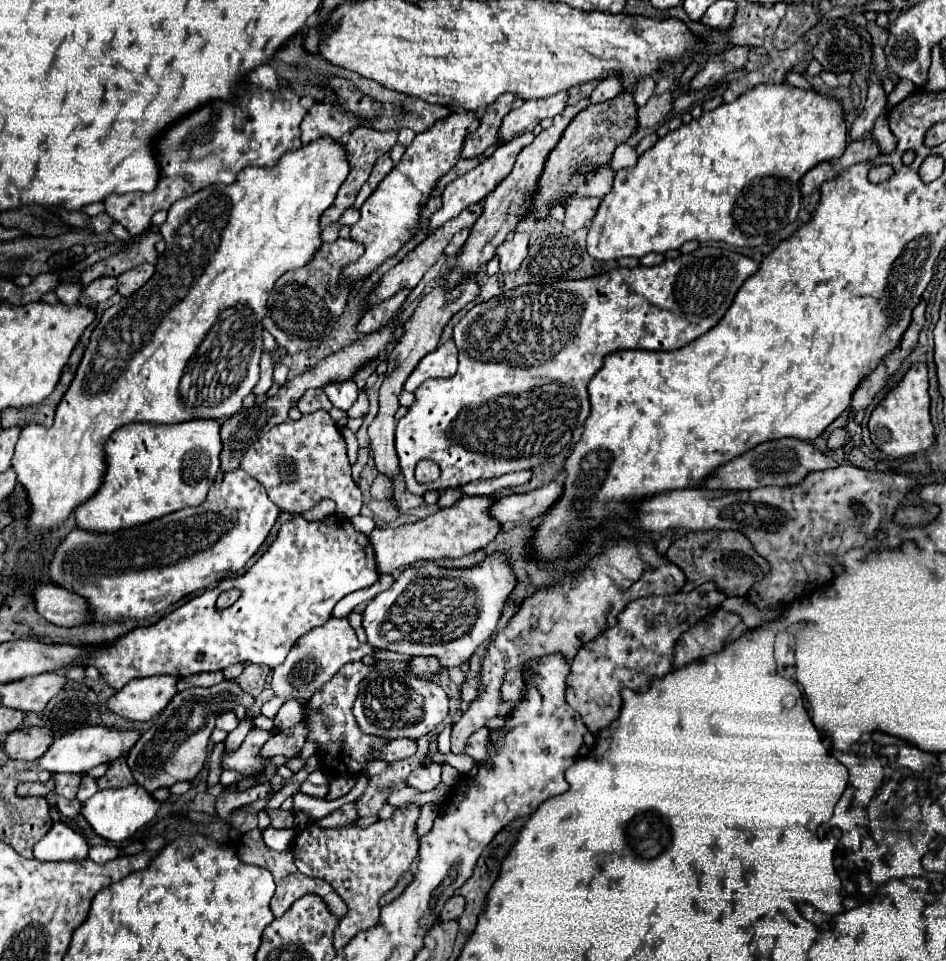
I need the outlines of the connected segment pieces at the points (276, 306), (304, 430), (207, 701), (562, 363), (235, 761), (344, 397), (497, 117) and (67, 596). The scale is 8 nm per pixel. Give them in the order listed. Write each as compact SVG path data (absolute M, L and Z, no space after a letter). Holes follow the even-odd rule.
M336 239L334 243L324 243L322 251L318 251L318 255L306 263L306 267L288 271L276 281L262 325L290 355L308 351L320 341L328 339L350 295L350 287L338 285L338 275L342 267L354 263L362 253L364 249L360 243L354 243L352 239Z
M326 411L302 415L298 421L288 419L262 435L242 457L240 467L254 475L264 487L268 497L292 515L314 507L320 499L336 501L336 511L354 517L362 507L362 493L352 479L350 463L346 457L346 441Z
M222 681L208 689L192 687L176 693L172 701L162 709L156 723L146 733L142 733L142 737L126 755L134 783L144 787L148 793L154 793L156 789L170 787L178 781L192 781L208 759L208 739L218 713L232 711L236 705L250 709L254 705L254 697L244 693L232 681Z
M700 247L688 255L680 255L678 259L668 259L660 265L654 267L634 267L634 269L614 269L602 275L594 275L594 277L586 277L586 279L566 279L566 281L556 281L550 285L520 285L516 289L504 291L498 297L492 297L484 303L474 305L462 319L460 323L454 327L454 343L458 347L458 373L450 379L430 379L426 383L422 383L416 389L416 401L414 405L408 409L408 413L398 421L396 425L396 451L400 457L400 471L406 479L408 491L414 495L424 495L430 489L442 491L448 487L462 487L468 481L474 479L494 479L512 471L522 471L522 469L532 469L540 463L544 463L546 459L554 457L556 453L562 451L562 447L566 447L572 439L572 429L582 427L588 411L590 411L590 403L588 403L588 383L594 377L594 373L602 367L602 361L608 353L618 351L618 349L648 349L648 351L672 351L672 349L680 349L684 345L688 345L690 341L694 341L696 337L704 335L706 331L710 331L726 313L726 309L732 305L732 299L736 295L736 291L740 289L740 285L758 269L758 263L752 261L750 257L744 257L740 253L734 251L726 251L726 249L718 249L718 247ZM420 459L432 459L438 463L440 467L440 477L434 483L418 483L414 479L414 467Z
M250 729L250 733L246 735L246 739L242 741L242 745L232 751L232 753L226 753L224 759L222 759L222 767L224 769L234 769L234 771L240 771L242 775L256 775L256 773L262 773L264 771L264 763L266 763L266 757L260 755L264 743L268 739L274 737L274 729L272 731L266 731L266 729Z
M350 381L350 383L332 383L330 387L324 389L324 393L328 395L328 399L332 401L334 407L338 407L342 411L348 411L354 405L356 397L358 397L358 387L356 387L354 381Z
M500 95L500 99L496 99L496 103L486 107L486 113L480 119L480 127L474 133L470 133L470 137L466 137L466 141L464 141L462 157L466 157L466 159L480 157L490 145L494 145L498 141L500 121L510 109L514 109L518 99L520 99L518 95Z
M52 583L38 585L32 593L32 599L36 611L52 625L76 627L88 619L84 599L66 589L58 589Z

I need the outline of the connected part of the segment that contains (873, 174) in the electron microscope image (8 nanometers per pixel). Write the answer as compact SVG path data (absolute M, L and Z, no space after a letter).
M880 165L877 167L873 167L869 174L868 178L872 183L881 183L882 181L886 181L892 177L894 174L894 170L891 165Z

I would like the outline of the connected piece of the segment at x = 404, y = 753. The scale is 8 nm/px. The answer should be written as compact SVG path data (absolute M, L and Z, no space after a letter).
M394 739L394 741L388 741L382 749L374 749L376 753L372 753L376 759L382 759L386 763L392 763L392 761L398 761L398 759L406 759L410 755L416 753L416 741L410 741L410 739Z

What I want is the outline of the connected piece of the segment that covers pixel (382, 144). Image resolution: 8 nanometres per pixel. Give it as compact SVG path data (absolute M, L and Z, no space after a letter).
M358 127L358 129L348 137L348 141L346 141L344 147L346 147L346 159L348 159L348 163L350 163L350 173L348 173L346 181L342 183L342 187L338 189L338 195L336 195L334 205L332 205L328 211L324 211L324 215L322 215L322 219L320 219L322 227L326 227L326 225L338 221L338 217L354 203L354 199L356 199L360 187L366 183L366 179L368 179L368 175L370 175L370 171L372 171L376 159L378 159L380 155L388 153L388 151L394 147L396 135L398 135L398 131L376 131L376 129L370 129L370 127Z

